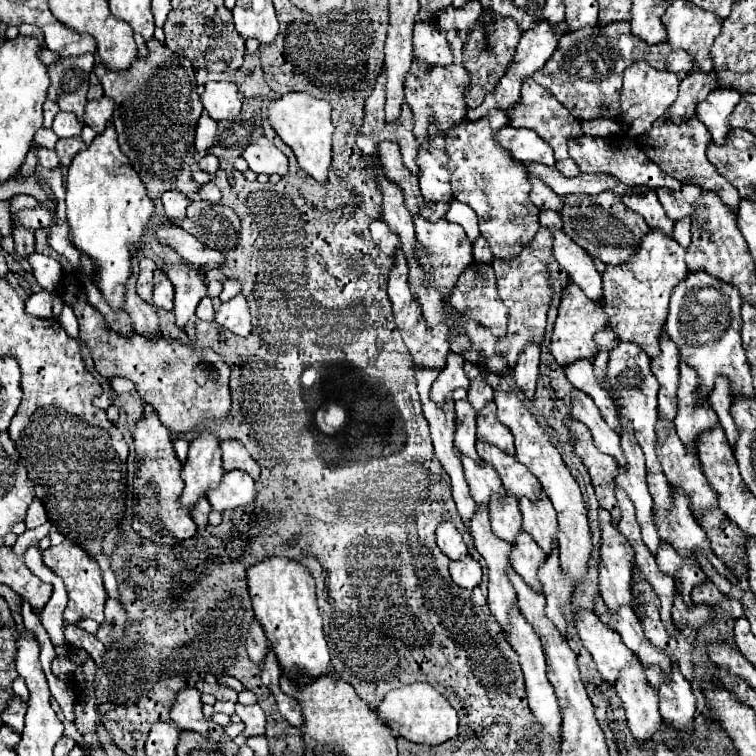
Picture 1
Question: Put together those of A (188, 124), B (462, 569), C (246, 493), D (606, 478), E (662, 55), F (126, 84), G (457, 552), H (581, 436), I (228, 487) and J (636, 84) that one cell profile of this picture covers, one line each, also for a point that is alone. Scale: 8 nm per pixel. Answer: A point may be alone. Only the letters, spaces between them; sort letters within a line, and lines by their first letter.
A F
B
C I
D H
E
G
J

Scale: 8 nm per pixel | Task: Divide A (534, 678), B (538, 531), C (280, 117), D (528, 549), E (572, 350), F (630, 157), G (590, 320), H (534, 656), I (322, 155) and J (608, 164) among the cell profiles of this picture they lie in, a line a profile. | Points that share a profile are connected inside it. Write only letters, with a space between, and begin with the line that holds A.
A H
B
C I
D
E G
F J

